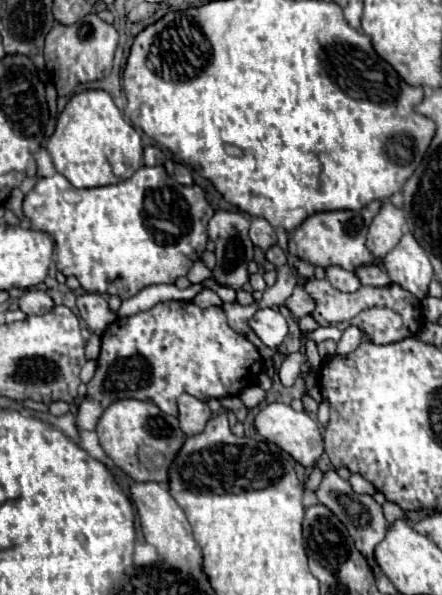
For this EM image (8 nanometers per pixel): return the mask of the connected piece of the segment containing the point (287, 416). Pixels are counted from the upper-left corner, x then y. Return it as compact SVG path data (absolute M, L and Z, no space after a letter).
M271 402L261 406L255 416L255 428L263 438L277 444L281 450L291 454L303 466L313 466L323 454L323 438L317 422L307 412L295 412L291 406L283 402Z

